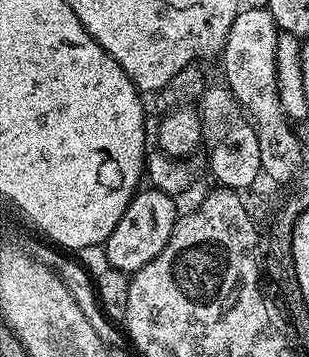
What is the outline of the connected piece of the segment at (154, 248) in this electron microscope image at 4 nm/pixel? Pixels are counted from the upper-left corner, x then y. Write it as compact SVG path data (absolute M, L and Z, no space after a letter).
M153 189L139 190L130 200L128 209L124 209L124 217L116 221L116 229L112 229L106 238L104 246L108 261L116 270L125 273L144 269L144 265L148 265L148 261L155 259L160 249L168 245L168 237L172 237L172 229L179 218L175 196Z

